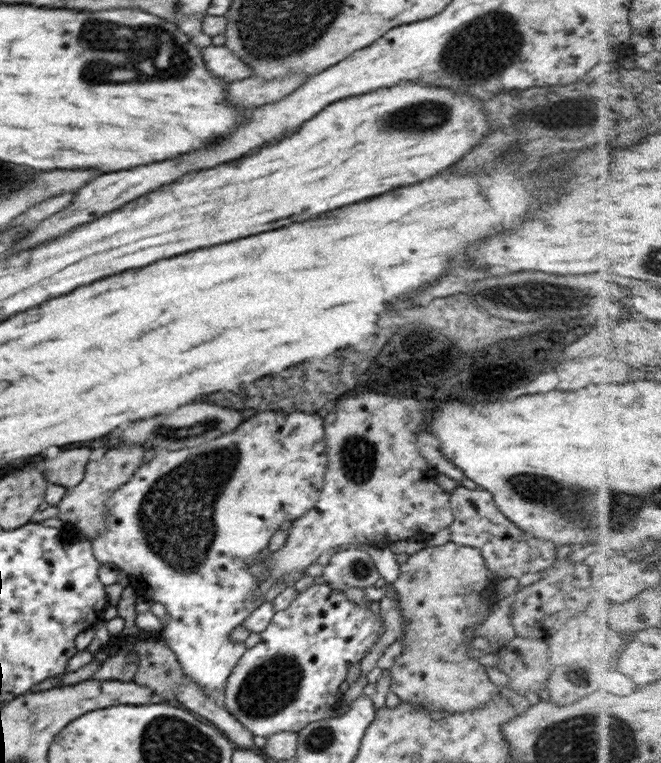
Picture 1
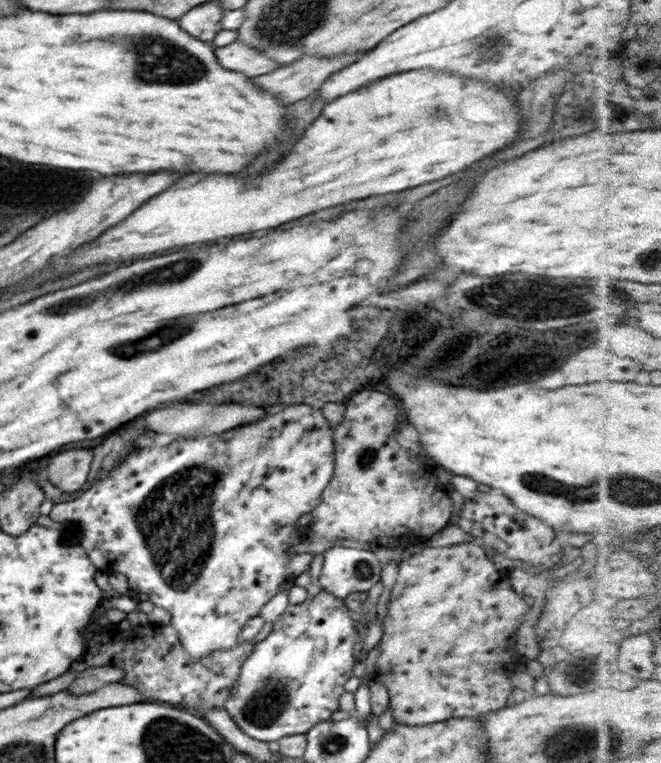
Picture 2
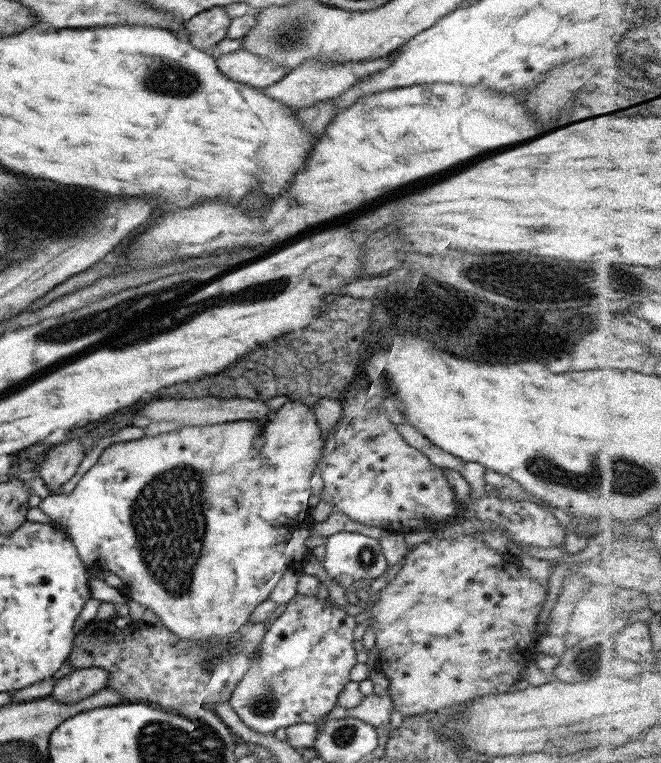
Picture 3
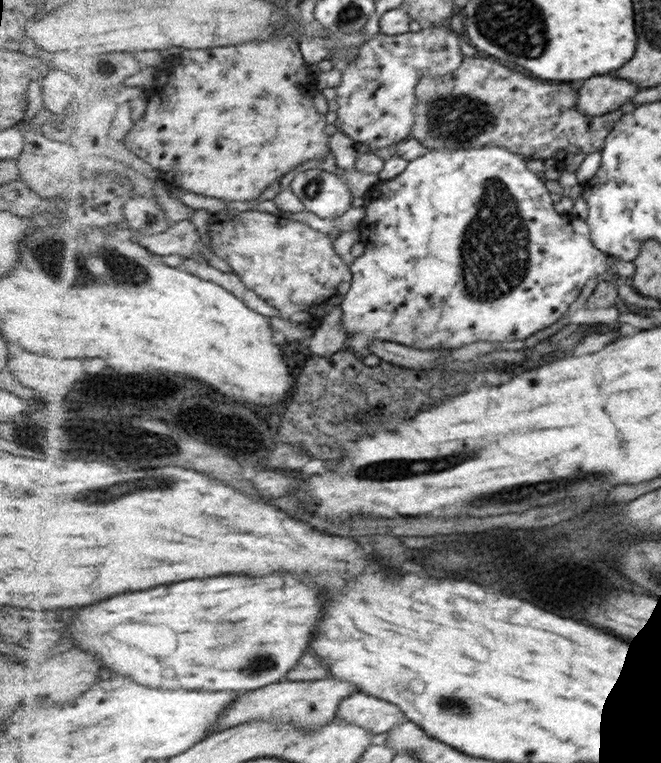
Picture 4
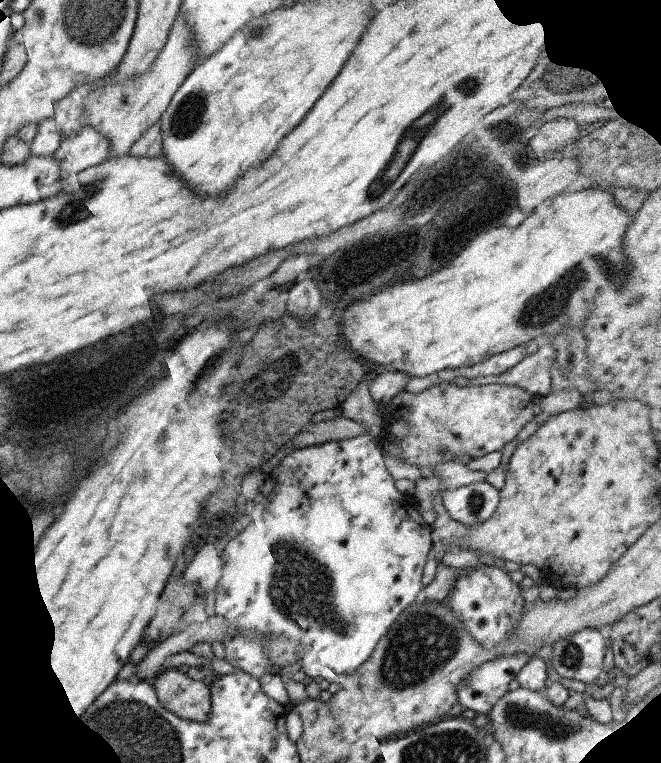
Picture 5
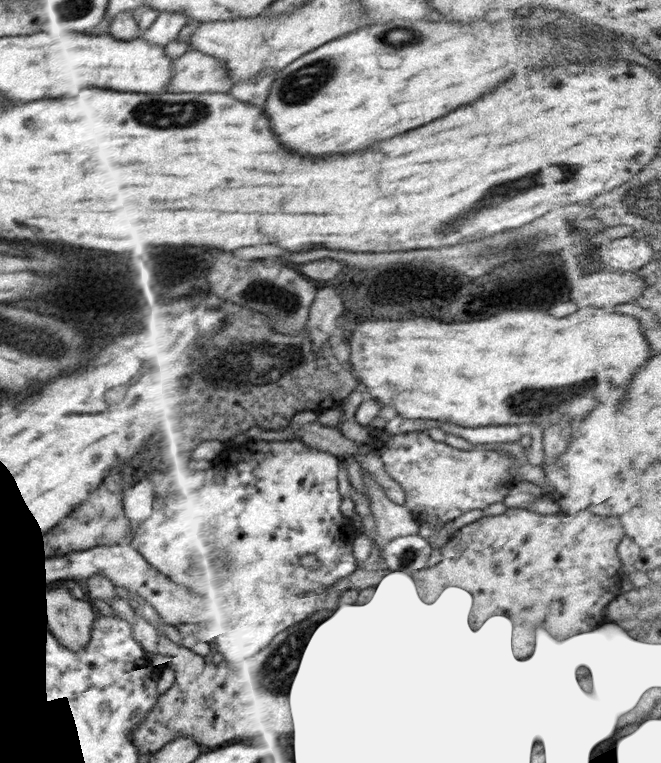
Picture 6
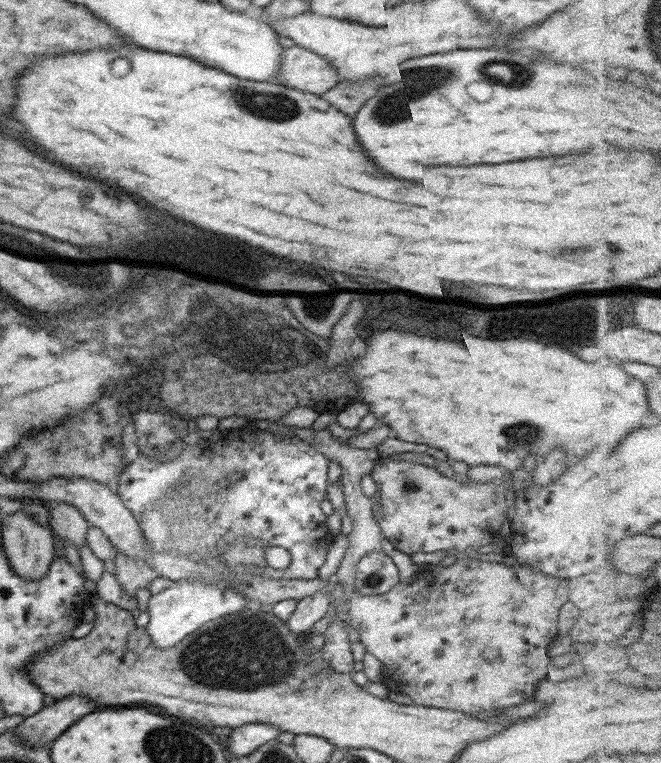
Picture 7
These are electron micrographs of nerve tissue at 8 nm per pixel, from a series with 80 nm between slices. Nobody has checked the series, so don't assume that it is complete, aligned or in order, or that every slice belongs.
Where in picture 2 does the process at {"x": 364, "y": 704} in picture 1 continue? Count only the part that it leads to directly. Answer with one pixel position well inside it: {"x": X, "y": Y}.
{"x": 343, "y": 745}

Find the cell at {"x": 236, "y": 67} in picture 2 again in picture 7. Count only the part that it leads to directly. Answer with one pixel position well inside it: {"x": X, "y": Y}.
{"x": 299, "y": 69}

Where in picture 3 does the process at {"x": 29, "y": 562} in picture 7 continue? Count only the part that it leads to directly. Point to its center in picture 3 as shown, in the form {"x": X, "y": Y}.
{"x": 7, "y": 508}

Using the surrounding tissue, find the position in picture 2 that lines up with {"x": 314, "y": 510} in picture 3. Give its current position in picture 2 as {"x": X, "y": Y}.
{"x": 313, "y": 526}

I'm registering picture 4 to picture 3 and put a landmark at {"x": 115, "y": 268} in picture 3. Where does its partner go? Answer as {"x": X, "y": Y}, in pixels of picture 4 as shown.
{"x": 534, "y": 534}

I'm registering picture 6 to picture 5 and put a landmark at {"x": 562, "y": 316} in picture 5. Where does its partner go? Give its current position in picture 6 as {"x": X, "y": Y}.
{"x": 559, "y": 420}

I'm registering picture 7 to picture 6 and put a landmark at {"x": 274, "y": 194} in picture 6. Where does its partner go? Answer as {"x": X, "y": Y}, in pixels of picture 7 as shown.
{"x": 335, "y": 209}

